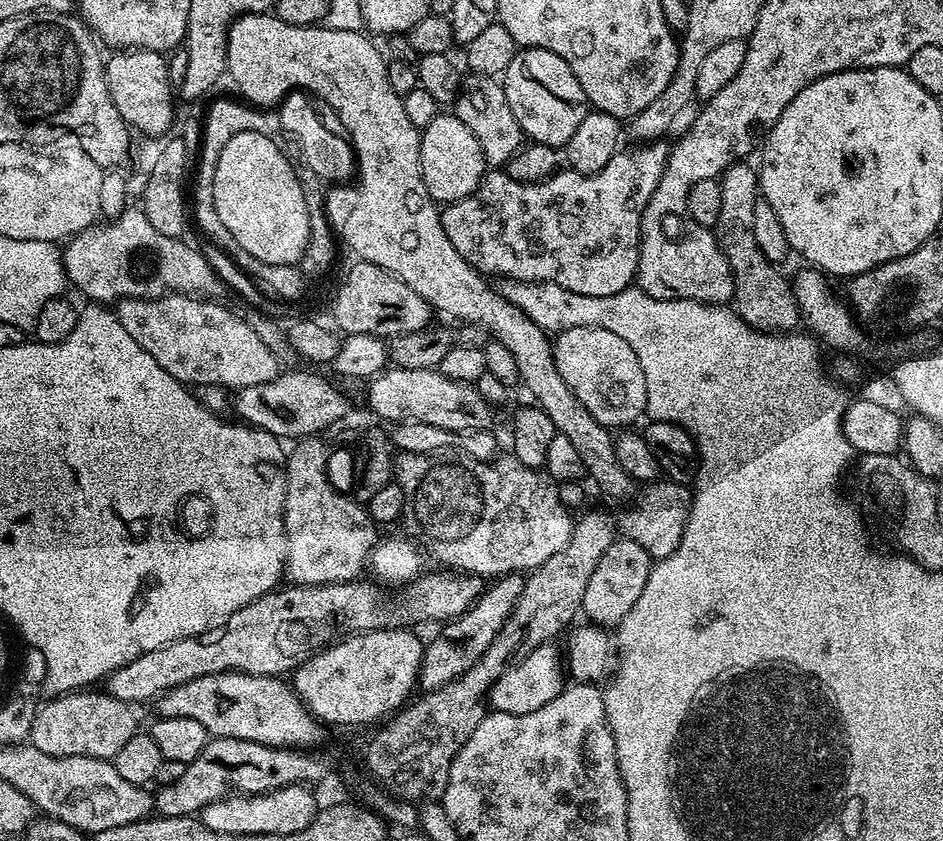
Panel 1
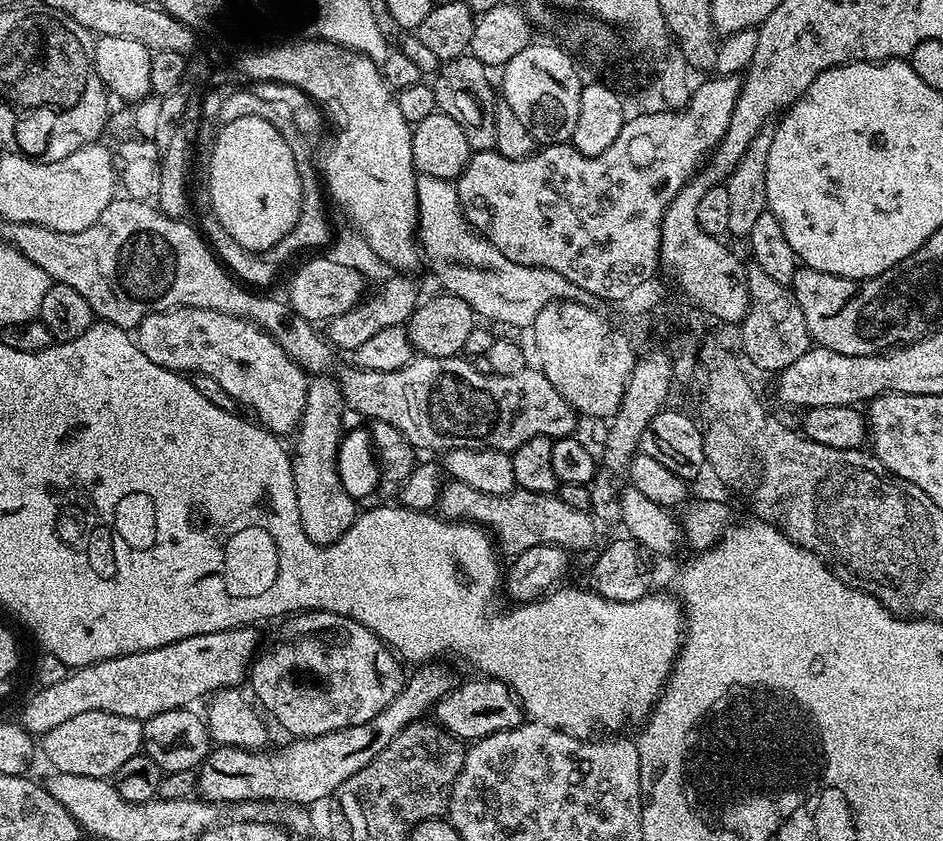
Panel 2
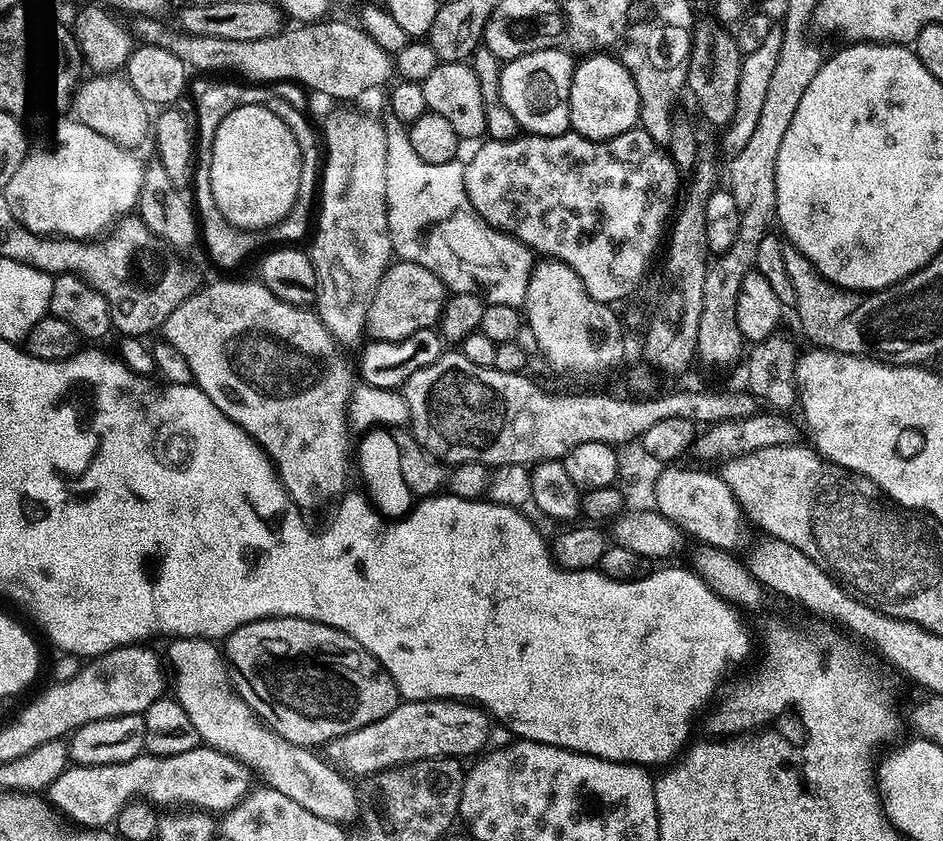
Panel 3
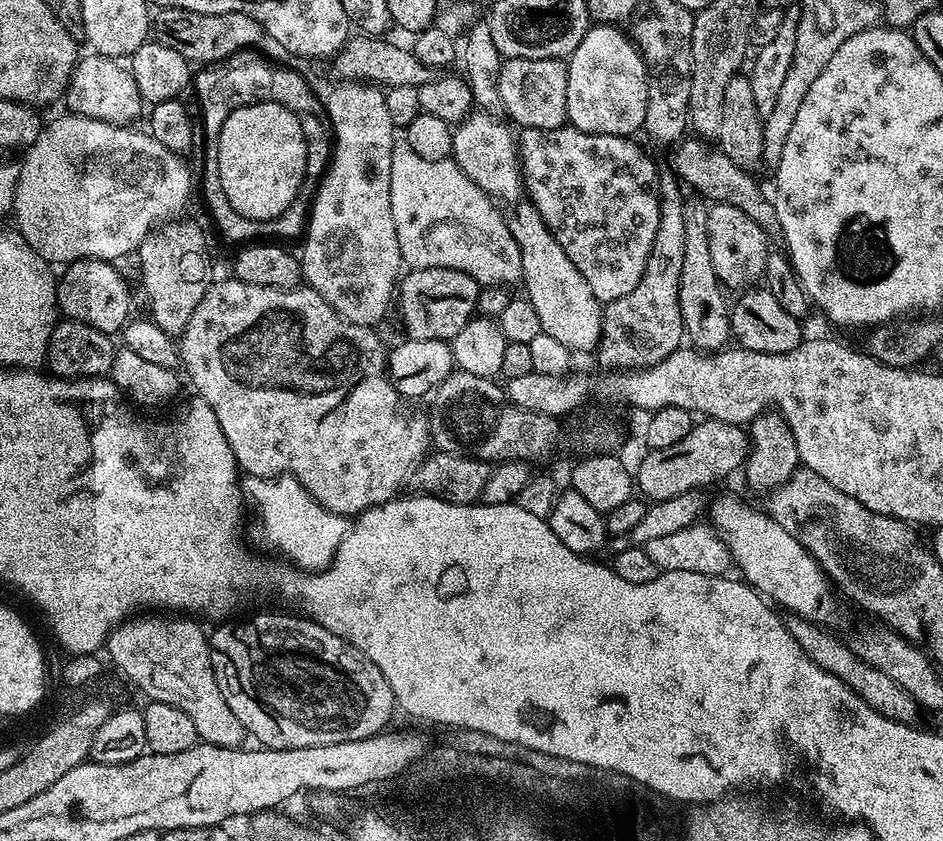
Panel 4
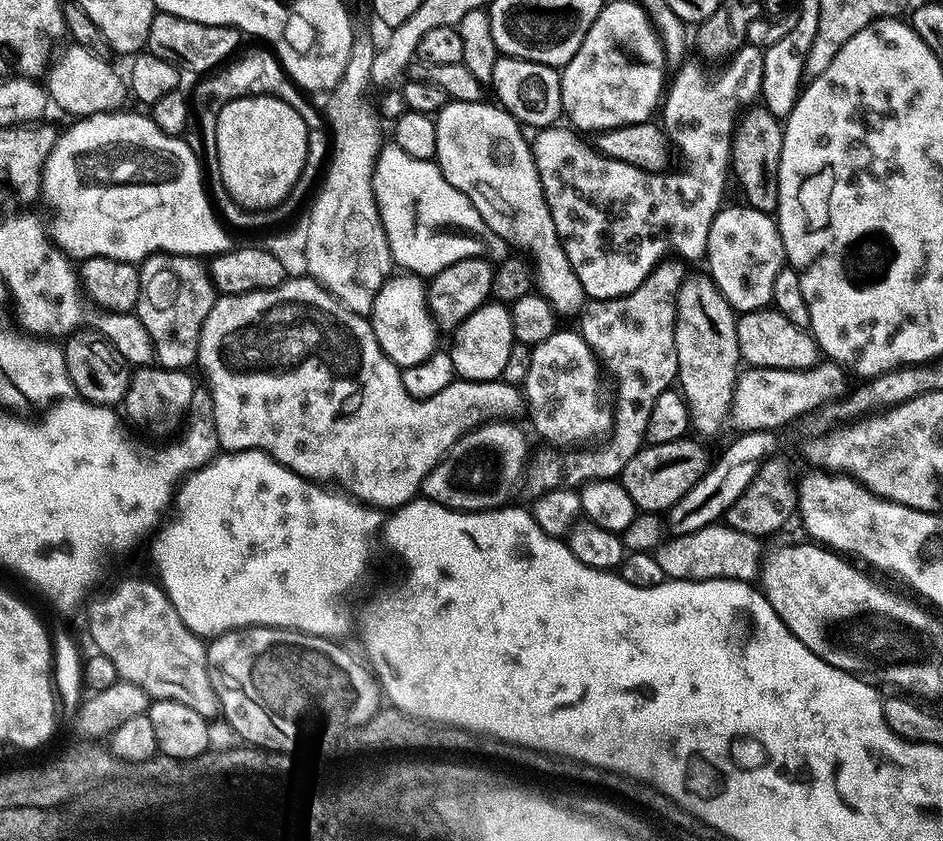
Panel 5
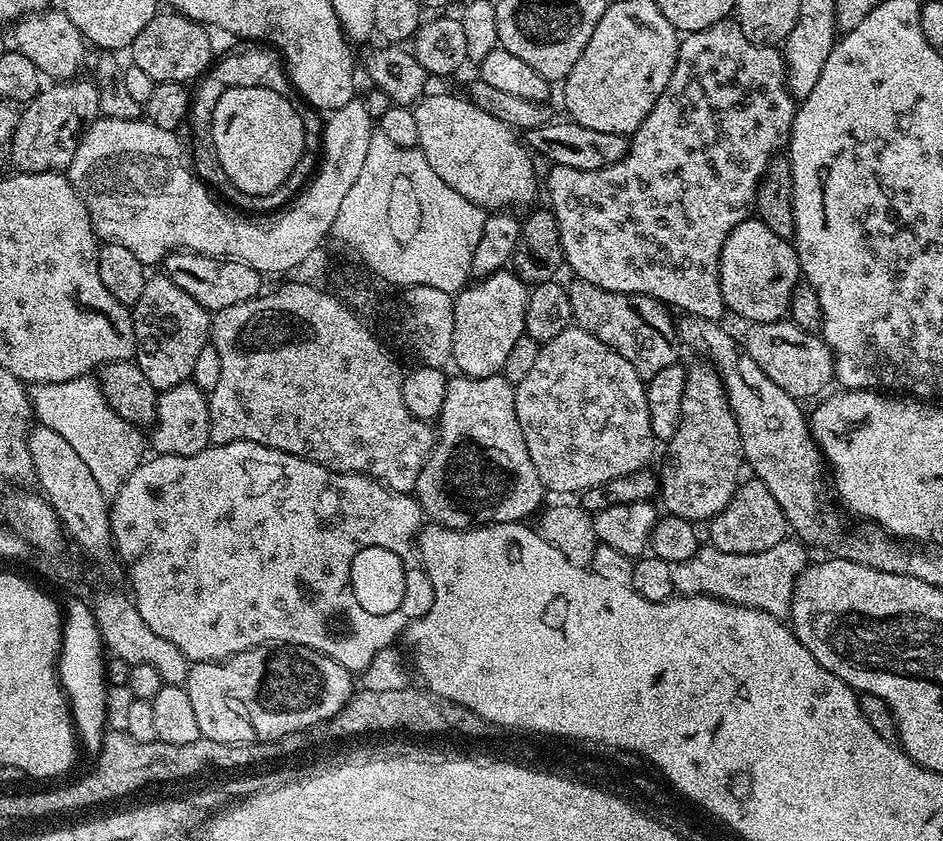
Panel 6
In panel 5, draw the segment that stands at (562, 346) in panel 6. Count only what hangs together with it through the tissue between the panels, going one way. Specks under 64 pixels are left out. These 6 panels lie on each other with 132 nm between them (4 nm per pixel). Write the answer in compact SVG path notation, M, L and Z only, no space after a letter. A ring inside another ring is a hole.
M558 330L546 338L546 342L532 348L530 374L526 374L522 395L526 401L526 413L532 419L536 432L556 450L576 450L588 446L591 440L603 441L614 427L614 408L611 403L600 404L600 372L602 365L592 348L580 337L579 331Z

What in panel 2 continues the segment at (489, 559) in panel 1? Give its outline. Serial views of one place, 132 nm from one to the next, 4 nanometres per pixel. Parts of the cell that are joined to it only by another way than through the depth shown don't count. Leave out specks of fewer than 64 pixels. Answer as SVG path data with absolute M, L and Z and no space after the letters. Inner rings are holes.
M448 482L440 490L438 512L445 520L471 522L483 526L494 537L505 557L515 558L530 546L557 544L569 550L588 548L596 540L597 521L591 511L570 510L559 495L536 494L514 490L505 496L491 496L463 482Z

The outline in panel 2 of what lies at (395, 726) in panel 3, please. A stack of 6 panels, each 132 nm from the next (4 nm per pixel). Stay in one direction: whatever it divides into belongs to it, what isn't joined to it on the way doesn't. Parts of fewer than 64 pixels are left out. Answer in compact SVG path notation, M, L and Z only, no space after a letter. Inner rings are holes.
M475 678L468 680L447 692L436 704L435 719L440 727L465 742L475 742L494 732L516 728L525 723L526 716L519 700L507 684L495 678Z

